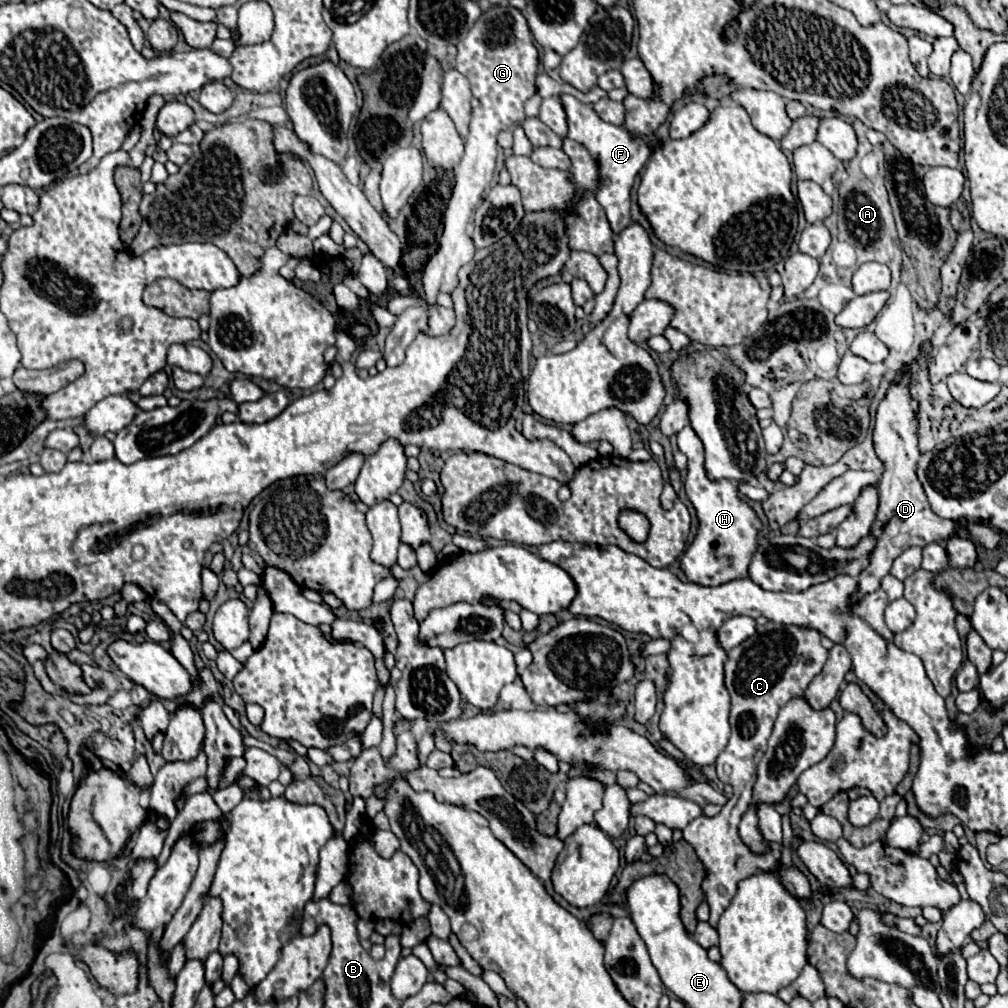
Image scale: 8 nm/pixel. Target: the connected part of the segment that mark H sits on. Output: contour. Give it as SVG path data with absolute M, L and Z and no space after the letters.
M684 426L676 436L680 452L688 456L688 478L684 482L686 494L694 504L700 520L698 534L682 556L682 570L690 582L702 586L720 586L730 580L746 578L752 552L758 544L760 520L754 510L738 498L736 484L732 484L730 480L708 480L704 472L704 448L696 432L690 426Z

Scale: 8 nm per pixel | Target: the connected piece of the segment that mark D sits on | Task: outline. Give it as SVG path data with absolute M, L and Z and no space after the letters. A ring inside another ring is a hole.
M904 370L894 382L888 386L886 396L876 408L876 424L874 424L874 452L880 458L884 470L882 470L882 480L878 484L880 492L880 510L876 518L876 534L880 536L872 556L870 556L870 566L858 576L858 586L862 594L874 592L880 586L880 580L890 572L892 562L912 546L924 546L932 542L942 542L950 538L960 526L952 520L944 520L936 516L926 500L924 488L916 476L916 466L920 460L920 450L918 450L918 416L914 412L914 400L910 396L914 382L912 374ZM882 522L888 522L886 530L880 530Z

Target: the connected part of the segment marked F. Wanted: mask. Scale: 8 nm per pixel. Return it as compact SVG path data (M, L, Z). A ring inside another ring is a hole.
M560 94L560 102L566 110L566 122L570 122L568 138L584 144L600 164L600 192L596 192L596 200L606 210L612 232L620 234L624 228L628 228L632 224L632 220L630 220L630 188L634 184L636 174L648 160L650 148L648 148L648 144L644 144L644 140L632 136L622 126L614 126L614 124L600 120L600 116L596 116L596 112L590 106L582 104L574 96Z

